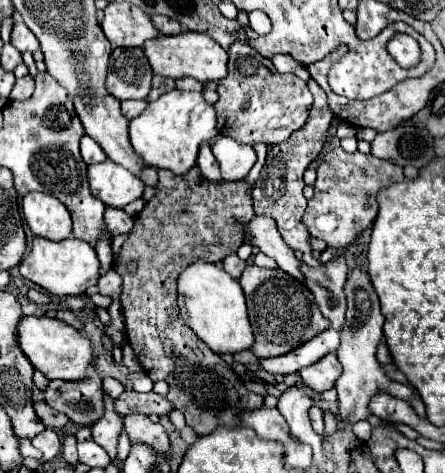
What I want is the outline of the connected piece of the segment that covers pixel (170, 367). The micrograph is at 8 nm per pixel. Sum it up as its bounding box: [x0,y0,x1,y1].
[115,166,263,436]

